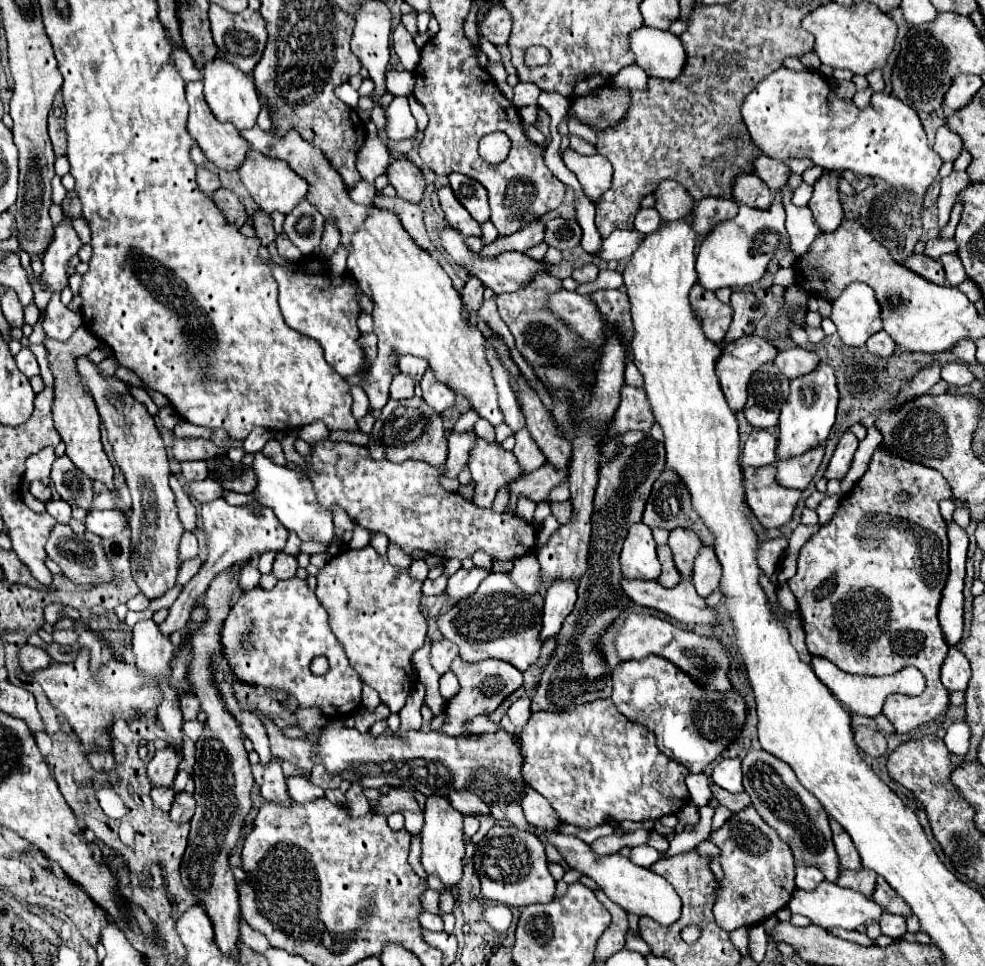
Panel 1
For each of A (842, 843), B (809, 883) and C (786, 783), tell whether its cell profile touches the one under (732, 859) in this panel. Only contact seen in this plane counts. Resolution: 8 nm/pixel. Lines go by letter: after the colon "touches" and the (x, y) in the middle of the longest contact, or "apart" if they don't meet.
A: apart
B: touches (793, 878)
C: touches (776, 832)

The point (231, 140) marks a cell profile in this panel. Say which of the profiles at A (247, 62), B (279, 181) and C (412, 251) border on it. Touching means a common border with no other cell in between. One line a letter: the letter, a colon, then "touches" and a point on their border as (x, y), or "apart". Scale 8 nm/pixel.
A: apart
B: touches (244, 159)
C: touches (244, 139)

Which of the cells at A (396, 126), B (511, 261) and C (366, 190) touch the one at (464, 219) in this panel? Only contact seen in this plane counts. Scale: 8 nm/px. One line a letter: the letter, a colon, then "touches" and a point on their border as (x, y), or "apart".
A: apart
B: touches (457, 230)
C: apart

